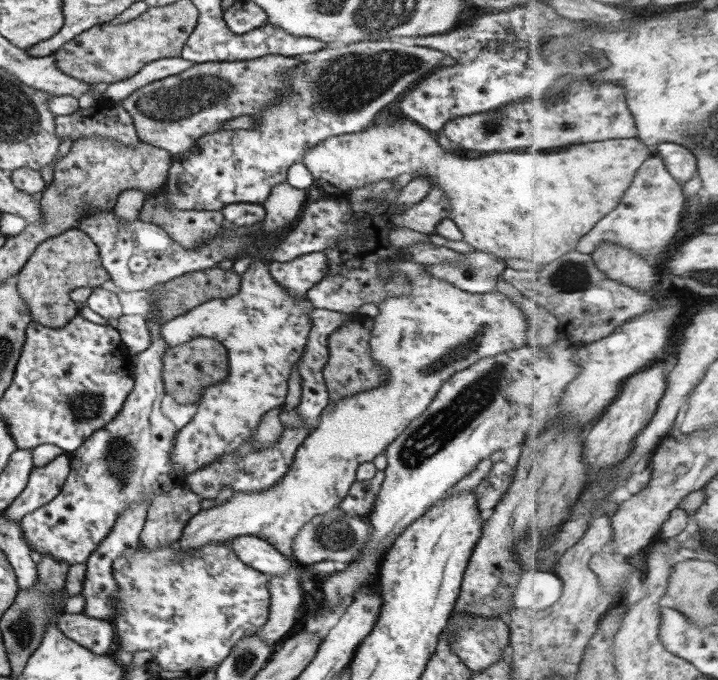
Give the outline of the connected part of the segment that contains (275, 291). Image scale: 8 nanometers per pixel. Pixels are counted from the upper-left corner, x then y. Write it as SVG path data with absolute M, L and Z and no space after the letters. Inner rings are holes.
M254 257L252 264L241 274L241 287L238 294L227 299L212 299L182 316L176 316L162 325L162 339L168 347L176 347L196 337L212 338L224 344L228 352L228 376L212 387L204 389L198 401L197 413L182 430L175 435L175 443L170 455L172 477L190 476L200 468L212 464L223 454L235 452L251 436L262 416L274 408L282 408L288 394L288 378L292 367L301 358L308 344L310 334L309 314L314 309L307 298L297 298L289 294L287 288L278 284L269 273L268 261Z

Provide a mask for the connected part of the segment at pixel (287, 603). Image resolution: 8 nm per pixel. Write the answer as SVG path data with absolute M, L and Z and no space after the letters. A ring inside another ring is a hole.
M300 565L280 576L268 575L270 598L270 616L259 630L257 637L267 642L268 650L274 653L284 636L292 630L296 611L302 602L303 590L298 584Z

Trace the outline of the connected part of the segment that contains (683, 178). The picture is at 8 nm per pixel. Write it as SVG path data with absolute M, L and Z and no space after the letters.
M665 143L660 145L659 152L669 165L670 172L677 177L681 183L694 180L699 172L697 153L685 145Z

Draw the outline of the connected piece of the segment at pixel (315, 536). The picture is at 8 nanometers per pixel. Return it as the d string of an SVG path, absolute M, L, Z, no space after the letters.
M334 507L330 512L308 521L293 538L291 547L296 562L302 566L322 560L333 560L338 566L346 566L357 559L367 542L369 532L366 522L361 517L341 512L339 507Z

